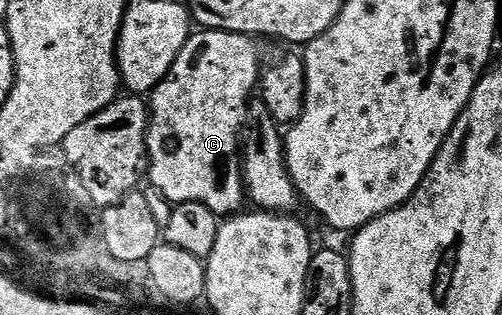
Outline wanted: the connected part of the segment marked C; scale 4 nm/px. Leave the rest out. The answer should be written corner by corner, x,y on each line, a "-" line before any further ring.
199,29
191,33
168,76
164,76
161,84
149,95
150,128
146,132
148,182
170,203
199,202
212,208
212,212
219,216
233,216
243,209
242,201
245,203
248,195
246,183
242,180
240,135
246,125
246,111
259,89
264,69
262,50
258,46
261,45
246,34

